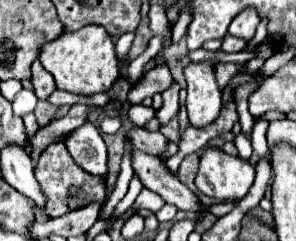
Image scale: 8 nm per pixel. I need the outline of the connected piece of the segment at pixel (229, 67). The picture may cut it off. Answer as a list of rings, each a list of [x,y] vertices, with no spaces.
[[[233,62],[217,64],[217,66],[213,68],[213,72],[215,72],[215,76],[217,76],[217,84],[219,84],[219,88],[225,88],[225,84],[231,80],[233,74],[237,74],[237,70],[239,70],[239,64],[233,64]]]

